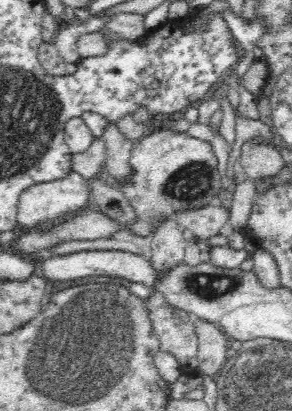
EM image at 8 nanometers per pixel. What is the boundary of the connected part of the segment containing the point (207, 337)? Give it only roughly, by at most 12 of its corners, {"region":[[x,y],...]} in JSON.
{"region":[[197,319],[199,372],[213,376],[227,362],[227,334]]}

